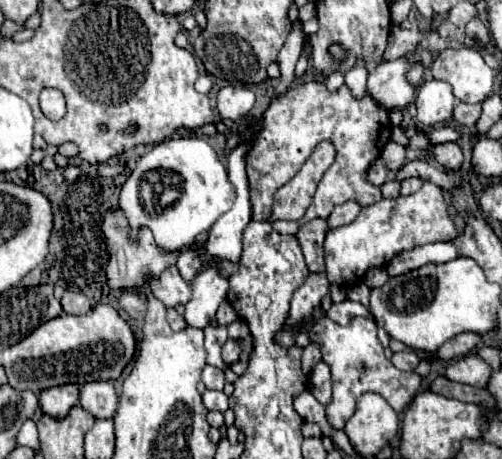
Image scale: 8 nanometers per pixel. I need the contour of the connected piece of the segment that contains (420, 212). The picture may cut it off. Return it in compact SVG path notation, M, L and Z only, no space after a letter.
M425 181L417 193L397 199L381 199L375 205L363 207L353 223L329 231L325 237L327 275L331 283L351 287L359 283L371 267L387 265L393 255L405 249L431 241L453 241L457 235L459 229L447 213L447 205L443 205L441 189Z

